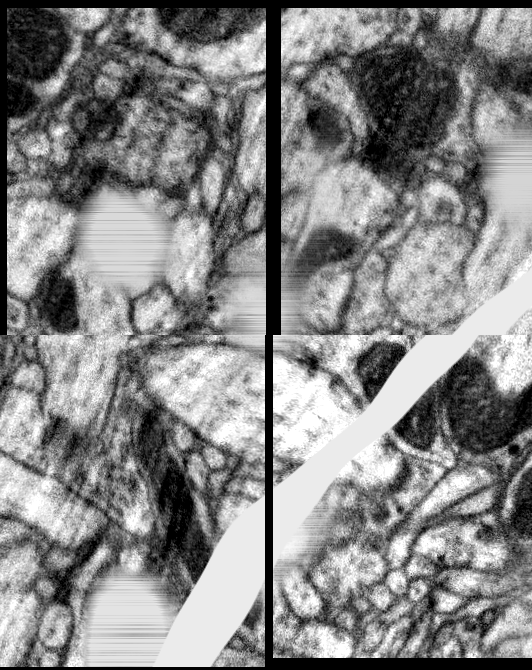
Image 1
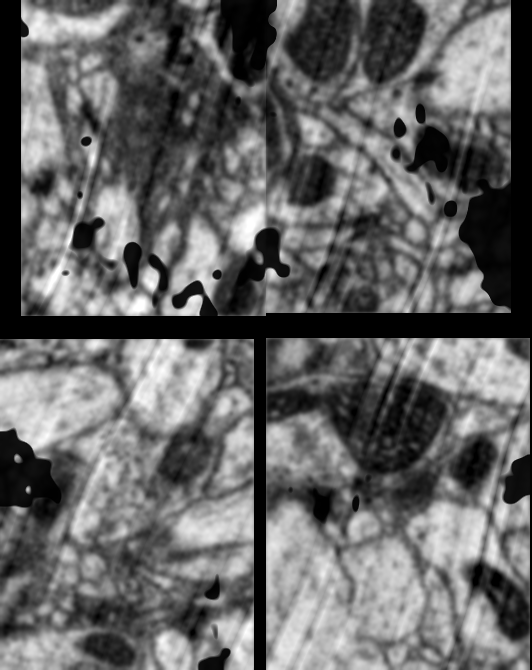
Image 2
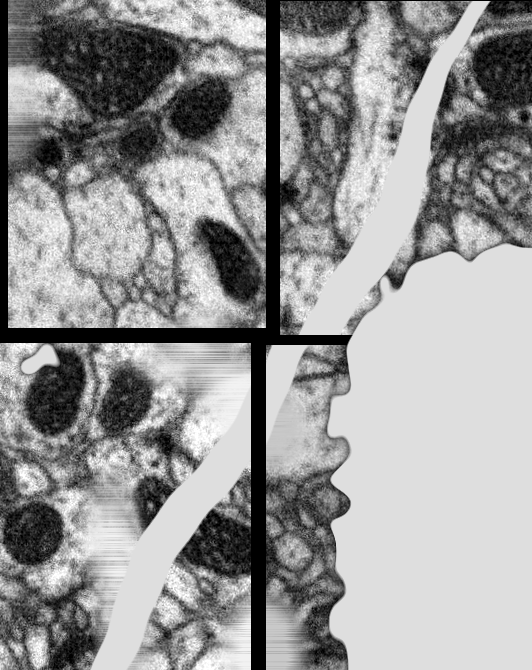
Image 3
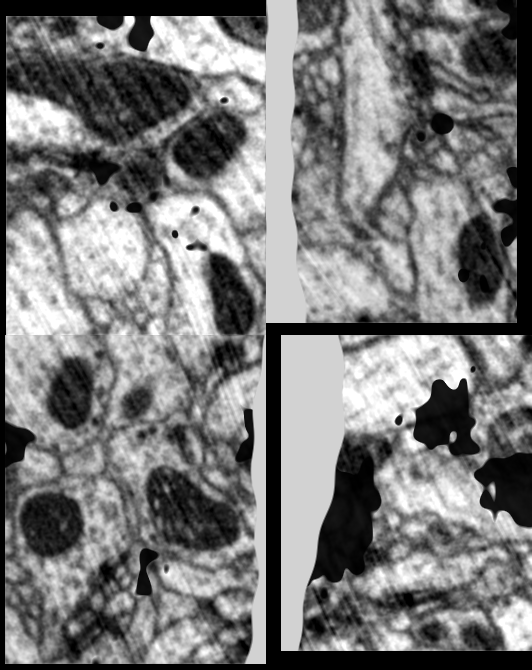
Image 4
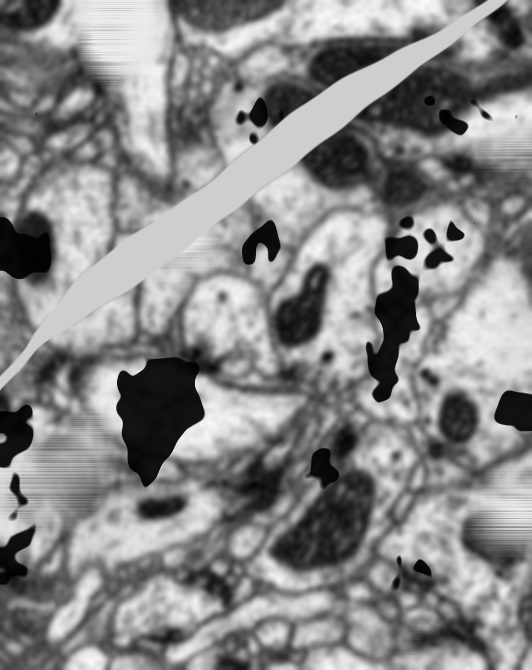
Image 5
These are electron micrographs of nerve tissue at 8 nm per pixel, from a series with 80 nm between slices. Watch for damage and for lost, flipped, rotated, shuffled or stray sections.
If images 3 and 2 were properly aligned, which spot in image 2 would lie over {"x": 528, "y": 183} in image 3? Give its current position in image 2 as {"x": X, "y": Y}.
{"x": 259, "y": 163}

